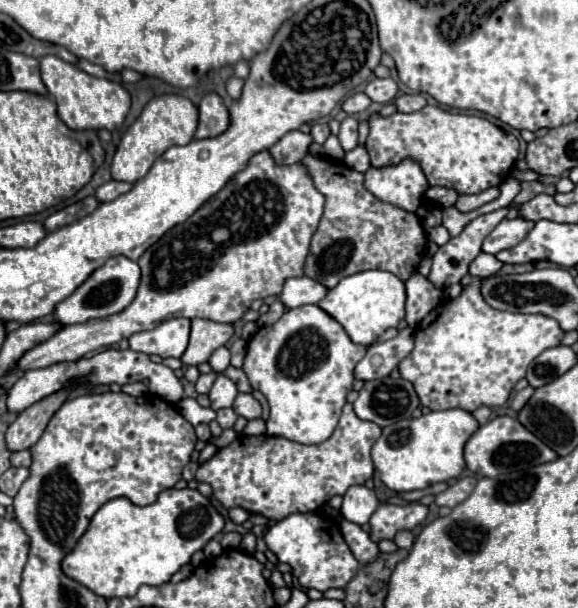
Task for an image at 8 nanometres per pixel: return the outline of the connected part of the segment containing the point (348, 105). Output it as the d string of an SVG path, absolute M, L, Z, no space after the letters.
M359 91L359 93L353 93L351 97L345 99L343 111L349 113L349 115L353 115L353 113L359 113L359 111L365 111L369 105L371 105L371 99L365 93Z

